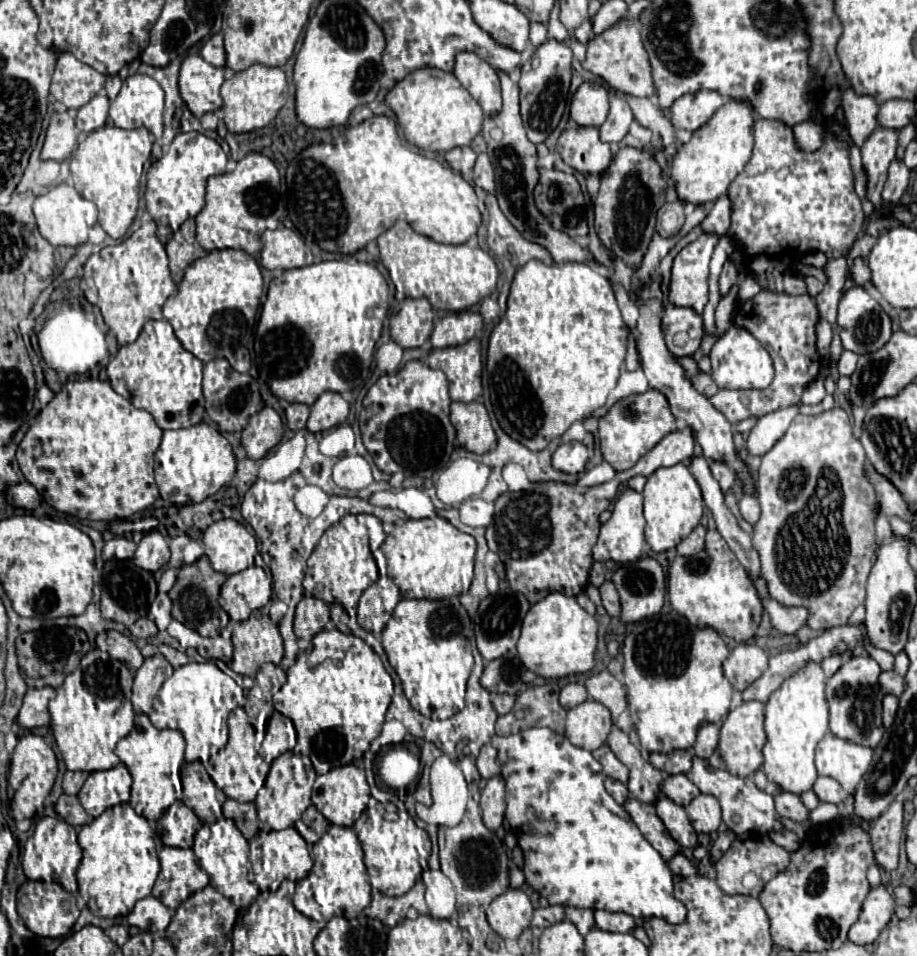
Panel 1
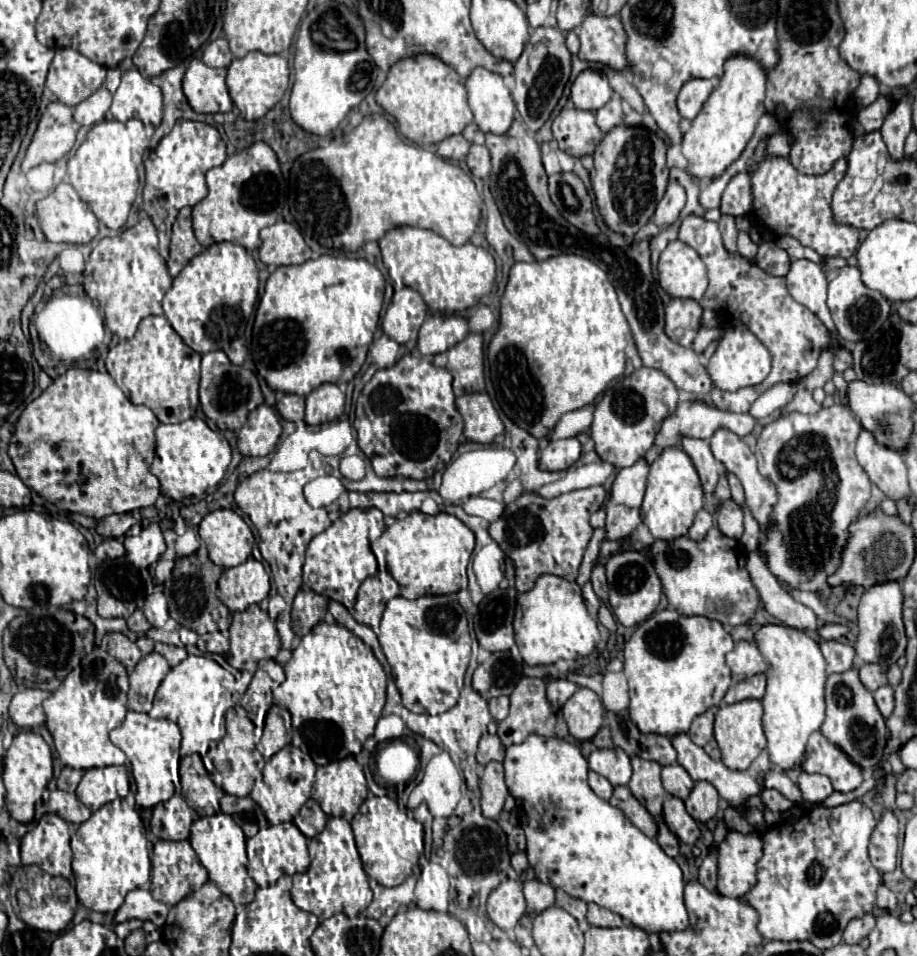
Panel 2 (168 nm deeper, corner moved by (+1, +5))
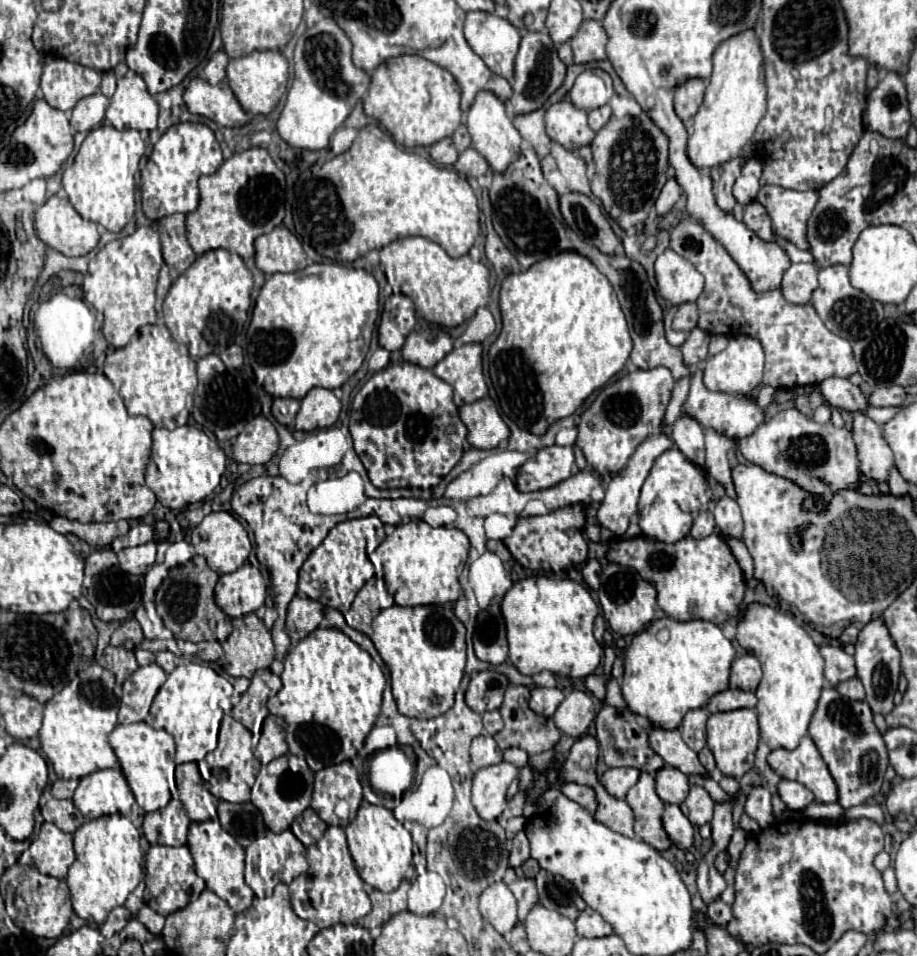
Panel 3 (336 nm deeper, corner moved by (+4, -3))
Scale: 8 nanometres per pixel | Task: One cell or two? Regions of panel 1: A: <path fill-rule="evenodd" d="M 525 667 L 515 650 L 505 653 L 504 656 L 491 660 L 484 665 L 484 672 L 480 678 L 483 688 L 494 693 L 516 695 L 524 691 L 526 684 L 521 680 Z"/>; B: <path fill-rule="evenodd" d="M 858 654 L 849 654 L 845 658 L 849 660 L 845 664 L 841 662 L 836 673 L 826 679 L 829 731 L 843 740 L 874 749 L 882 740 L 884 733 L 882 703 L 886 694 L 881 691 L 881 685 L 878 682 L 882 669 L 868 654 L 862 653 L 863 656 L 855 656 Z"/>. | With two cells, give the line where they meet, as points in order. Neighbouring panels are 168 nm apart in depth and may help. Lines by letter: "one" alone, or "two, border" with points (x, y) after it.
A: one
B: one

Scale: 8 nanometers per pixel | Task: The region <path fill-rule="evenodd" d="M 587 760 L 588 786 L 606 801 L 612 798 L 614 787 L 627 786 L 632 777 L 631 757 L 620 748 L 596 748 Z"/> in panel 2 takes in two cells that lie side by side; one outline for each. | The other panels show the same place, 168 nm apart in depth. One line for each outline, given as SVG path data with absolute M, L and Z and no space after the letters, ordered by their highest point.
M596 748L587 760L589 770L605 777L613 787L627 786L632 777L631 757L620 748Z
M588 770L587 781L590 789L592 789L598 797L605 799L606 801L609 801L610 798L612 798L614 787L605 779L605 777L602 777L602 775L599 775L595 771Z

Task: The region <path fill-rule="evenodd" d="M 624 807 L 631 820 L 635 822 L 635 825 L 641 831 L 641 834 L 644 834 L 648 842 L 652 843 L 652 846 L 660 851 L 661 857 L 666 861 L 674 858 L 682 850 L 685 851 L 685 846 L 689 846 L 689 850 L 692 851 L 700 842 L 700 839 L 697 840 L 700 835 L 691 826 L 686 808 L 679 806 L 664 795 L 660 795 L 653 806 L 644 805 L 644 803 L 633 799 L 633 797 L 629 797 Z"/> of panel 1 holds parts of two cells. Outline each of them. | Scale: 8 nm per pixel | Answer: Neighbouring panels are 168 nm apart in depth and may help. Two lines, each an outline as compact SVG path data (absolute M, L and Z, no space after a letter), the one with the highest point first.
M660 795L654 802L653 809L673 841L680 845L681 850L685 851L685 846L689 846L689 850L692 851L698 846L700 839L697 840L697 838L700 838L700 835L691 826L686 808L679 806L666 796Z
M629 797L624 807L641 834L644 834L648 842L660 851L663 859L671 860L671 858L682 852L680 845L673 841L663 822L658 818L653 806L644 805L644 803L633 799L633 797Z

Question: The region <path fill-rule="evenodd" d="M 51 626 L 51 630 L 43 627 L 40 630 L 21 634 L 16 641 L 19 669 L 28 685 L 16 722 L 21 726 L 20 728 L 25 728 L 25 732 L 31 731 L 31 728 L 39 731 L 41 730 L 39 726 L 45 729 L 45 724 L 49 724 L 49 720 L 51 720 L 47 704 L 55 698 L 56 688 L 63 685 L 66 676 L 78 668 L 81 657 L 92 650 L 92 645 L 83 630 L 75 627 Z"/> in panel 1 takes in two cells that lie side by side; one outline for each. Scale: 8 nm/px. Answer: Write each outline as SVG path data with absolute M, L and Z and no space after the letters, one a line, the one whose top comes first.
M51 626L51 630L43 627L17 637L16 653L19 669L30 688L44 688L45 686L59 688L63 685L66 676L78 668L81 657L92 650L92 645L83 630L75 627Z
M45 686L44 688L30 688L23 698L22 706L19 710L19 715L16 722L25 728L26 731L31 731L35 728L37 731L45 729L45 724L49 724L51 714L47 704L56 696L56 688Z

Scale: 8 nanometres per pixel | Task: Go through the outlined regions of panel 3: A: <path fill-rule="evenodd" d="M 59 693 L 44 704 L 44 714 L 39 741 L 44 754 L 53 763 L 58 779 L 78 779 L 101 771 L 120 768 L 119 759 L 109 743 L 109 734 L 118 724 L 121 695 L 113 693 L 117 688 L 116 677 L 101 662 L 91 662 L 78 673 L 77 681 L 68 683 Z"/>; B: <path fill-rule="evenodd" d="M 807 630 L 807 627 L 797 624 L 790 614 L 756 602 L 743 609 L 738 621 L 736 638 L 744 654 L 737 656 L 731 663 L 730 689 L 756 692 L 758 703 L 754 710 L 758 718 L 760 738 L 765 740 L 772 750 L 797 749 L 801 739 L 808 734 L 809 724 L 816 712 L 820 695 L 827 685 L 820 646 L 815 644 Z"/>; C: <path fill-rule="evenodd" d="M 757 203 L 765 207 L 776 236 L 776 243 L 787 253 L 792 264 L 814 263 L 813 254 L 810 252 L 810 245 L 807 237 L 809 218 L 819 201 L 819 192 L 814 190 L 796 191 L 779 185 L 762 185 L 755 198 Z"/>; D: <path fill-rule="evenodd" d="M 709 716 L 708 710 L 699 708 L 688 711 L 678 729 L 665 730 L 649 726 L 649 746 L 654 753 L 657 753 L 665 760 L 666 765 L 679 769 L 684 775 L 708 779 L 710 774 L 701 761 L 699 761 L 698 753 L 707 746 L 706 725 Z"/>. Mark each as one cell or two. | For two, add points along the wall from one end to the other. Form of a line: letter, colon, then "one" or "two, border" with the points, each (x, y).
A: one
B: two, border (744, 652), (752, 654), (761, 667), (761, 677), (756, 691)
C: two, border (776, 236), (778, 235), (789, 240), (798, 248), (809, 250)
D: two, border (679, 728), (678, 731), (682, 740), (697, 753)

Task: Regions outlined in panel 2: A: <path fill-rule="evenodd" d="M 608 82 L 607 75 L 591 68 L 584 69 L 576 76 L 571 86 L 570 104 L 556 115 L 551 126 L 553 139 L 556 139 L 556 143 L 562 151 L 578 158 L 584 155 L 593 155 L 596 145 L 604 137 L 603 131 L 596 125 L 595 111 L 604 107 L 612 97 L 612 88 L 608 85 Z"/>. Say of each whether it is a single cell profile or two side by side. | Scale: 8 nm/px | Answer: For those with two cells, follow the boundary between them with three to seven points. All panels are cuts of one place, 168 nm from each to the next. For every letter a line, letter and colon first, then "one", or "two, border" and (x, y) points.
A: two, border (569, 104), (576, 108), (594, 112)

